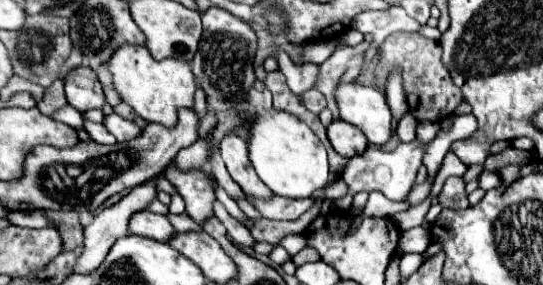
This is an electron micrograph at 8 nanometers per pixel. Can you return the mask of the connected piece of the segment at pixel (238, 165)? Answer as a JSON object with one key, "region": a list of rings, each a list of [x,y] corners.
{"region":[[[237,134],[225,136],[219,150],[231,178],[241,186],[241,190],[247,196],[257,200],[271,200],[271,196],[275,196],[271,194],[271,190],[267,190],[267,186],[263,186],[263,182],[259,182],[259,176],[255,174],[249,160],[249,146],[241,136]]]}

